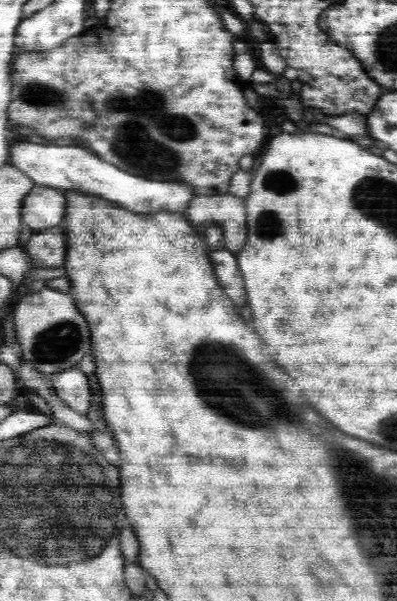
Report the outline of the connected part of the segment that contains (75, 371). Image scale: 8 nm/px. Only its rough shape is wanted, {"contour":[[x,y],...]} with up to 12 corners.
{"contour":[[80,367],[51,374],[57,396],[88,415],[92,391]]}

